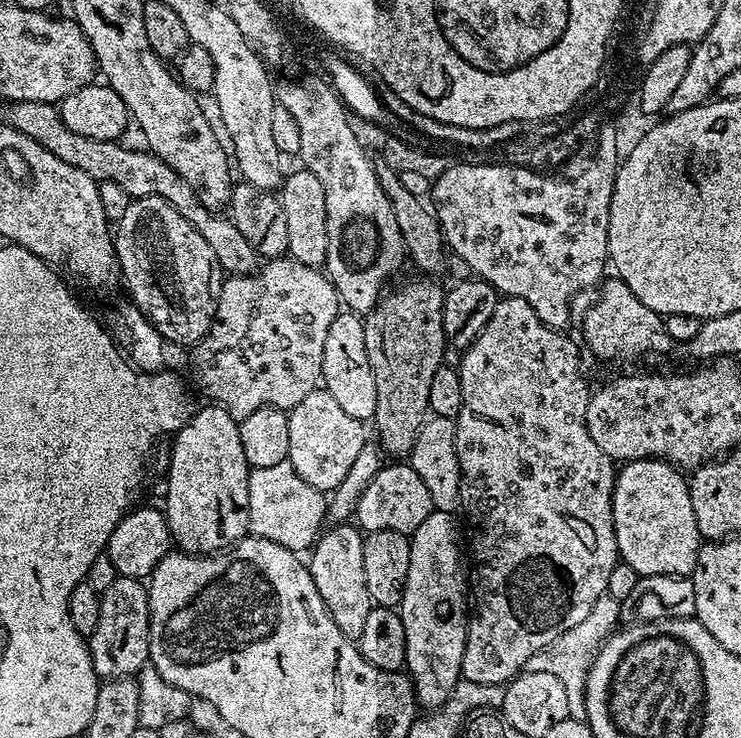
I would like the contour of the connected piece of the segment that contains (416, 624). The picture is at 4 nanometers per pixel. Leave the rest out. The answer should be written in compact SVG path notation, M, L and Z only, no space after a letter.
M433 510L426 518L426 522L422 522L422 526L418 526L418 530L411 533L410 539L410 574L406 574L406 586L402 594L402 602L398 609L402 618L402 626L406 626L406 672L410 677L412 686L416 690L416 699L419 707L424 710L435 710L443 706L448 701L450 694L454 690L456 683L461 680L460 667L462 666L462 654L466 646L466 634L468 633L468 622L470 619L470 604L464 601L464 564L460 561L460 536L456 533L457 517L451 512L438 512Z

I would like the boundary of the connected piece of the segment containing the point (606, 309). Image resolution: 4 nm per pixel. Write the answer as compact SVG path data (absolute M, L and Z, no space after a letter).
M611 279L603 281L600 297L593 302L584 320L586 348L588 343L589 350L600 360L636 360L639 356L656 356L674 348L674 341L664 329L664 317L650 310L646 302L638 302L634 290L630 290L624 280Z

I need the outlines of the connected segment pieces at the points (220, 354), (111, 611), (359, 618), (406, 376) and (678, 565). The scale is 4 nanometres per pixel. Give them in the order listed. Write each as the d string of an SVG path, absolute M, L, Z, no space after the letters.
M272 258L261 263L256 271L246 276L229 275L220 285L220 295L216 298L216 316L212 320L212 329L200 339L199 344L191 349L192 376L200 383L202 391L208 395L209 401L215 402L230 414L237 422L250 418L254 410L259 408L282 408L291 410L306 398L306 394L317 391L322 380L322 350L326 346L326 330L330 330L330 322L342 310L342 301L331 280L320 268L311 268L291 258Z
M117 576L110 590L100 593L100 609L98 610L98 626L94 626L94 634L87 637L90 658L94 662L94 670L101 681L135 677L144 664L149 663L148 635L150 634L150 602L148 589L144 580L135 580L125 576Z
M355 523L338 524L327 529L316 540L311 549L312 560L307 561L310 574L314 578L314 586L318 586L318 594L322 594L322 602L338 625L338 630L346 634L349 640L359 641L362 630L373 608L370 590L366 590L366 566L362 559L364 553L364 536Z
M420 278L413 284L404 284L397 292L389 291L380 303L363 317L366 330L366 354L370 354L370 370L374 370L374 382L378 386L378 406L374 417L376 436L381 448L392 458L404 458L416 445L416 436L429 415L428 399L434 370L445 363L444 347L444 294L445 289L431 284L431 279Z
M629 460L617 471L612 491L620 560L641 576L691 577L702 537L690 502L688 480L667 460Z

